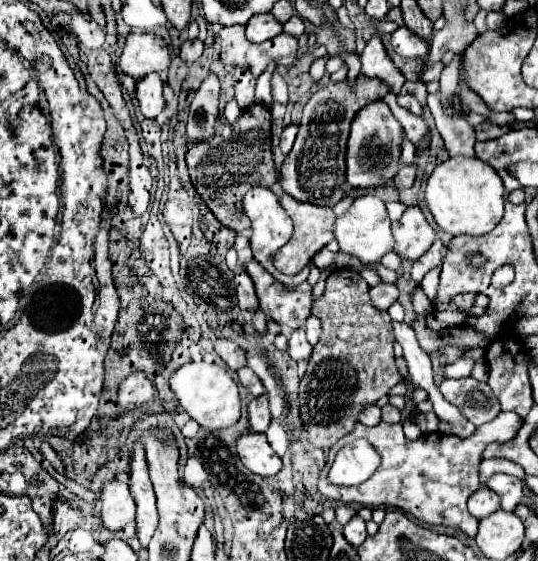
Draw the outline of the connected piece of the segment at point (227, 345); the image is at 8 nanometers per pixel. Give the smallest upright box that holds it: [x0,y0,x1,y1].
[213,339,247,371]

